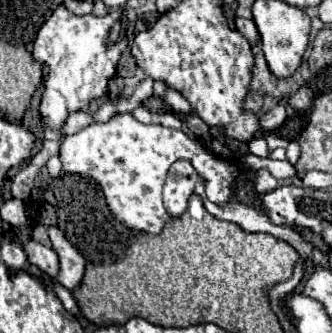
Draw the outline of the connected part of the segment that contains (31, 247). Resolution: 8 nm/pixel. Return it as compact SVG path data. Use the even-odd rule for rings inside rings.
M30 239L30 243L24 245L24 251L28 255L30 265L36 265L42 273L46 273L50 277L58 275L58 255L50 247L44 247Z

